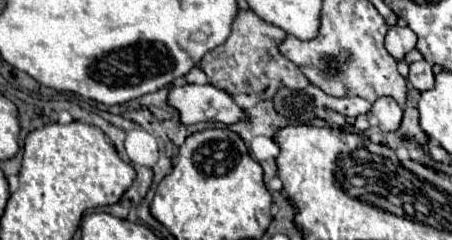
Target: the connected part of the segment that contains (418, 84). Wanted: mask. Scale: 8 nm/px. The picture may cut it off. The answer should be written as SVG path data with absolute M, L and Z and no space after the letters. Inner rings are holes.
M425 60L413 62L409 68L411 68L409 70L409 82L417 90L425 92L425 90L431 90L435 86L435 78L433 78L433 70L431 70L431 64L429 62L425 62Z

